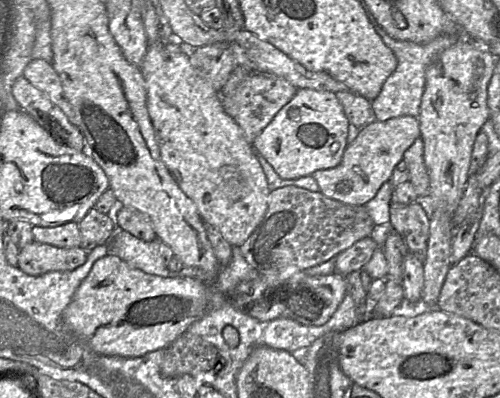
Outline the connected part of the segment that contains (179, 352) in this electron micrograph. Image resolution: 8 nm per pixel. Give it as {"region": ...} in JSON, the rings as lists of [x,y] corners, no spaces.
{"region":[[[187,331],[165,348],[160,373],[164,378],[195,375],[212,370],[219,363],[217,348]]]}

